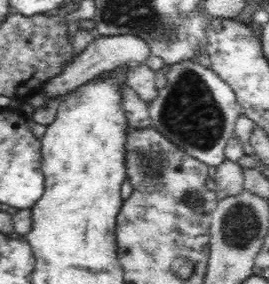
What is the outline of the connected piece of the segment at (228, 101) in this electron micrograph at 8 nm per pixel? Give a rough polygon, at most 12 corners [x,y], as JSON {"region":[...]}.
{"region":[[184,60],[148,106],[151,127],[209,167],[243,115],[231,86]]}

